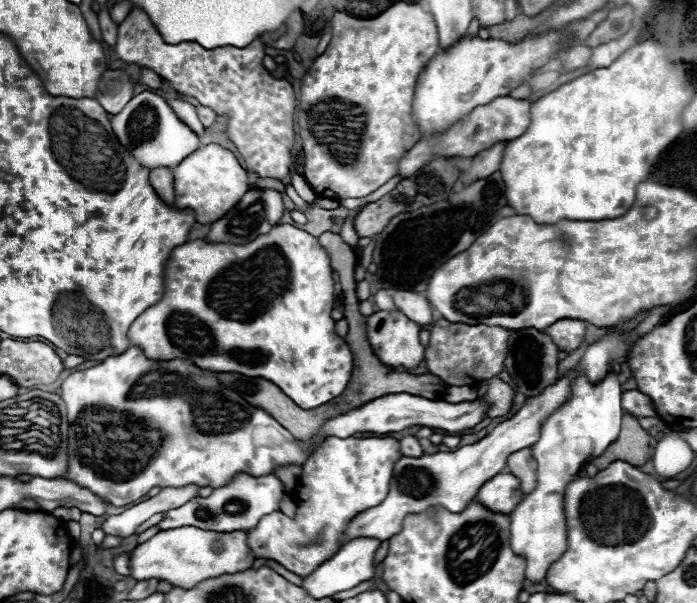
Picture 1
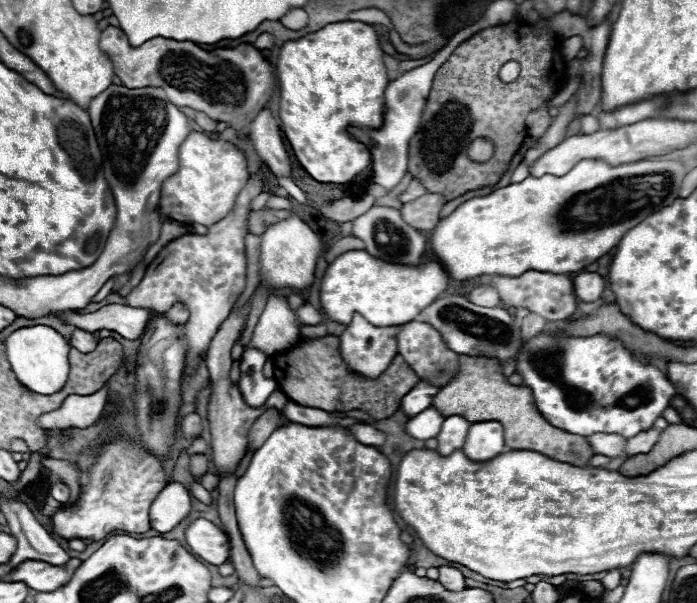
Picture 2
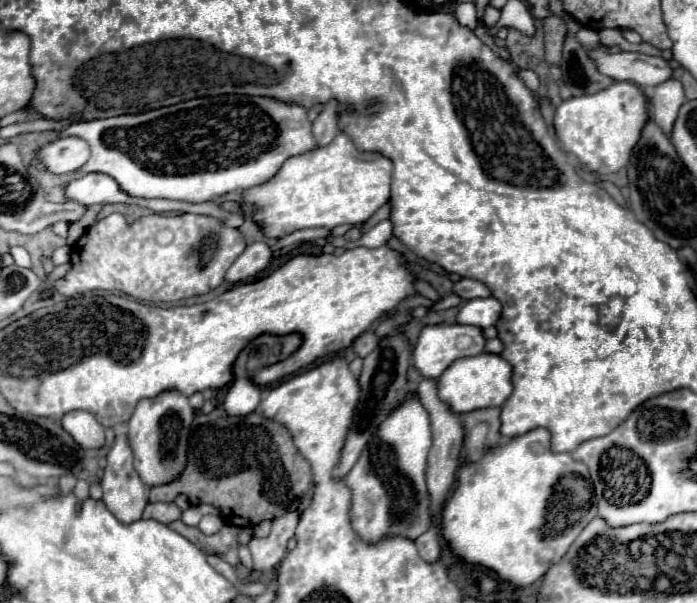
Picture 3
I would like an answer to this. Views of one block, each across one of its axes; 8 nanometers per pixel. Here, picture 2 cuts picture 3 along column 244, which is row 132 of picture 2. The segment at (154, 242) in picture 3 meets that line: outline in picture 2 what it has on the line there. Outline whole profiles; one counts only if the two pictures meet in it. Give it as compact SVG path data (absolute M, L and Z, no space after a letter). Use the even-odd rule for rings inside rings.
M108 26L102 30L100 36L100 48L110 56L114 64L114 74L122 80L126 88L144 88L144 86L156 86L162 88L176 106L188 106L192 110L204 112L214 120L222 120L228 126L236 128L238 132L248 136L248 124L254 120L254 116L264 108L264 104L270 100L274 90L274 72L272 66L262 58L262 54L252 44L240 44L236 48L216 48L212 52L206 52L198 48L190 40L168 40L168 38L154 38L146 44L134 48L128 44L128 38L122 28Z

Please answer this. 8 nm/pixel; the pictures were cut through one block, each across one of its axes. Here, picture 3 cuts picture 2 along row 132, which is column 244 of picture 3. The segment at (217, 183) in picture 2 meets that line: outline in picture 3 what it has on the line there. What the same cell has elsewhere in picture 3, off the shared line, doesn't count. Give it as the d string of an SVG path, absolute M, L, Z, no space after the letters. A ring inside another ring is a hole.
M340 132L328 146L318 146L310 152L290 156L278 174L260 186L252 186L242 192L242 202L252 206L252 220L264 232L266 238L284 238L290 232L302 228L334 228L340 224L362 224L366 222L380 206L390 200L390 178L392 162L378 154L358 152L350 136Z

